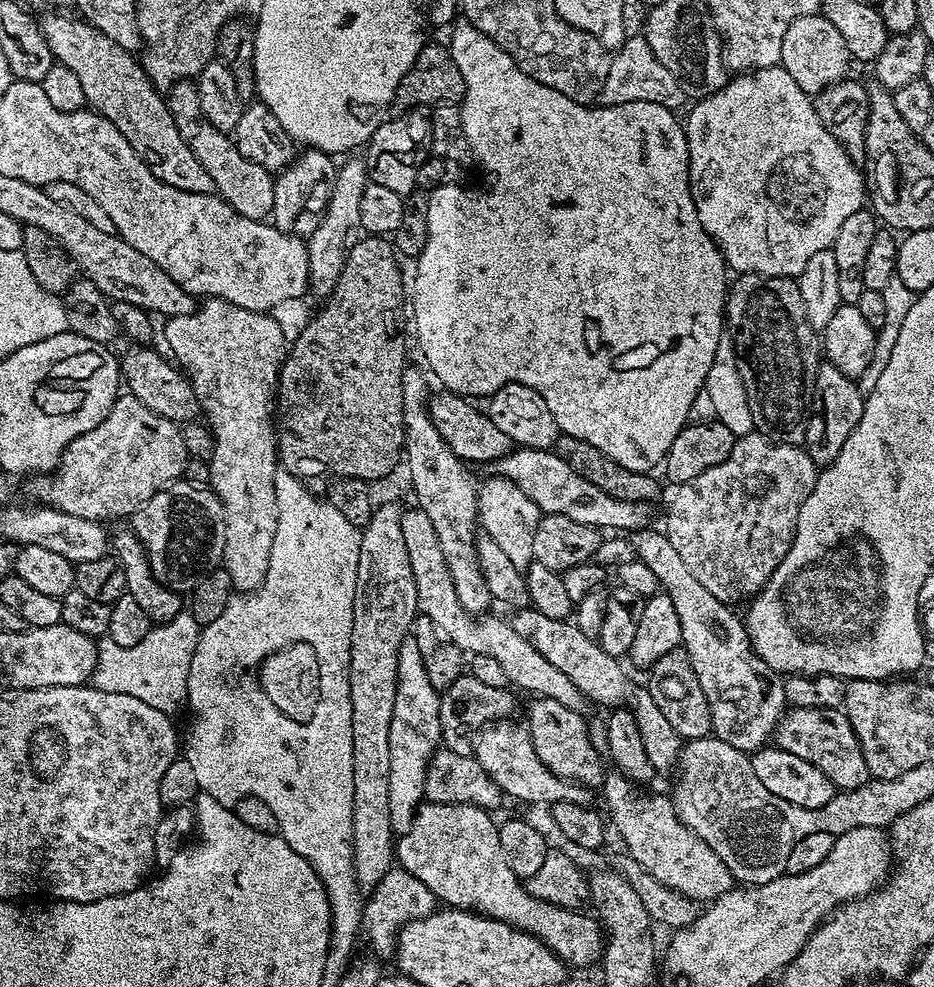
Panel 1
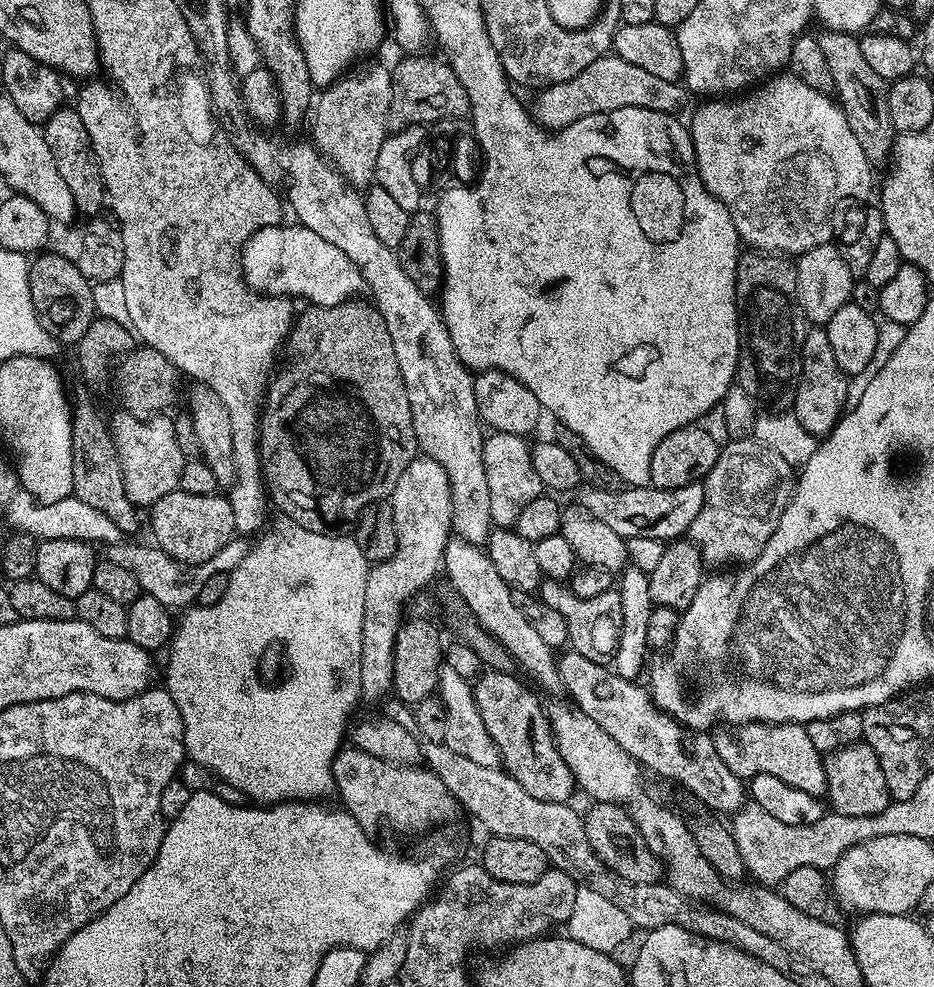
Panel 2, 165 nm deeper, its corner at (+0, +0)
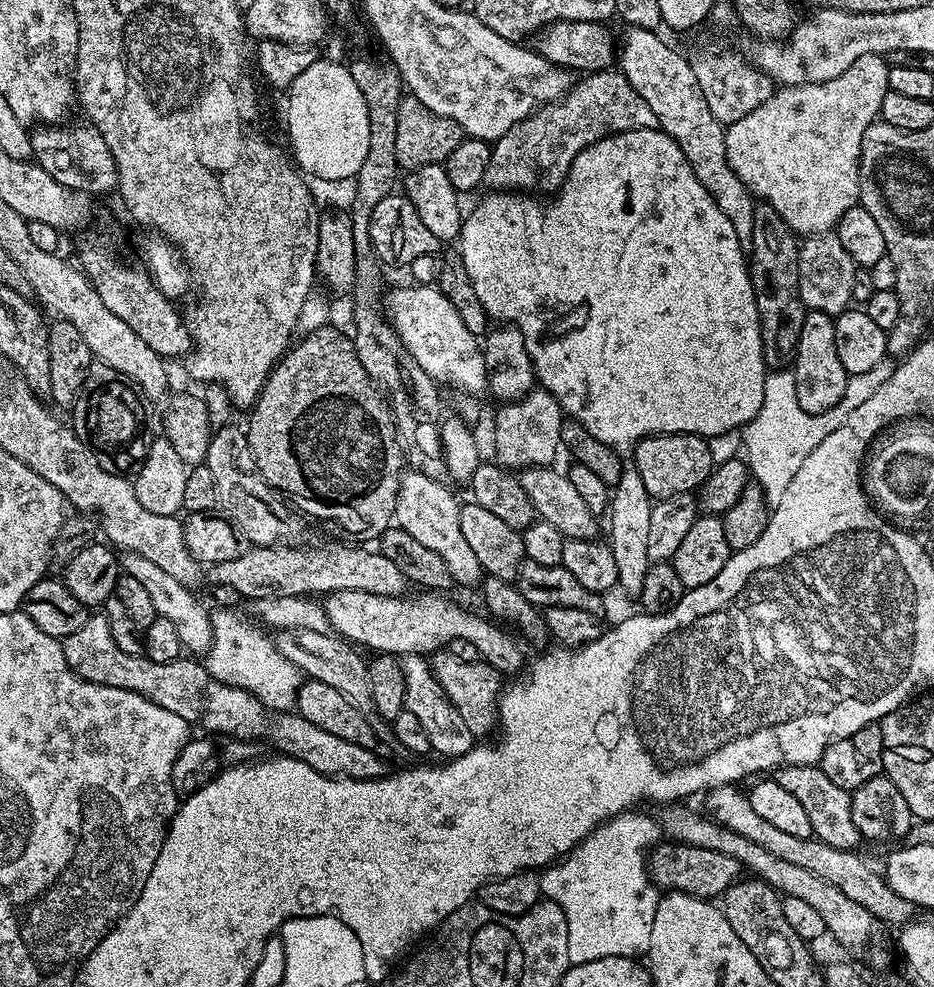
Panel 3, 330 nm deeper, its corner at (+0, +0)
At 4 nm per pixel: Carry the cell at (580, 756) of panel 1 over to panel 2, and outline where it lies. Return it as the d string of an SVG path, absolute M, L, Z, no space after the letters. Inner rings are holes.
M485 671L475 681L474 691L478 702L478 714L482 714L486 731L490 733L490 738L494 738L494 746L498 746L500 763L504 771L516 779L518 786L522 786L526 794L542 798L542 802L569 803L573 799L572 792L577 791L576 779L558 750L545 705L543 703L540 705L539 698L512 672Z

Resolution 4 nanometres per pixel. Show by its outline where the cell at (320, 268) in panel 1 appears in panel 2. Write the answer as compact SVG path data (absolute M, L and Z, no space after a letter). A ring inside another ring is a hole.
M372 65L369 70L362 70L356 74L346 74L339 77L332 85L327 85L317 97L314 106L314 124L312 126L311 141L316 150L326 157L336 167L340 175L353 187L365 189L375 181L378 153L382 142L388 135L388 116L390 101L393 98L393 82L391 69L385 65Z

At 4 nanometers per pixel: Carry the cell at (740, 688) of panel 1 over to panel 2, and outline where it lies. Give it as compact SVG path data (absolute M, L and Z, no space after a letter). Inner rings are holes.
M737 724L725 727L724 732L715 733L718 758L726 762L726 767L736 776L751 778L758 774L774 774L782 782L806 790L806 794L823 797L828 791L824 756L810 742L803 724Z

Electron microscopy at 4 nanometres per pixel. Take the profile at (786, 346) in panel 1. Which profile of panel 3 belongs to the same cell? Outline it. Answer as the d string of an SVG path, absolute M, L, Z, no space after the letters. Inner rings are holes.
M760 202L754 210L754 234L750 245L750 275L758 306L764 363L769 369L784 370L796 359L798 338L806 311L800 300L798 286L798 258L800 244L797 233L770 205Z

